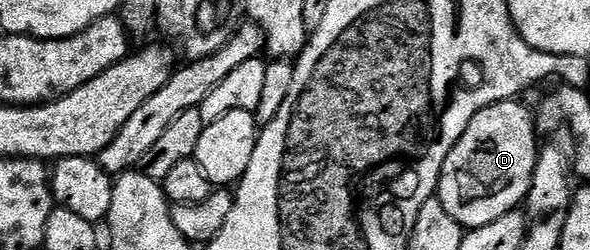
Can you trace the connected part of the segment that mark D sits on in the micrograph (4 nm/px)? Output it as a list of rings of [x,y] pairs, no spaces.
[[[521,100],[496,102],[480,110],[451,148],[437,182],[436,197],[462,226],[474,230],[499,220],[524,203],[537,163],[539,135],[535,114]]]

